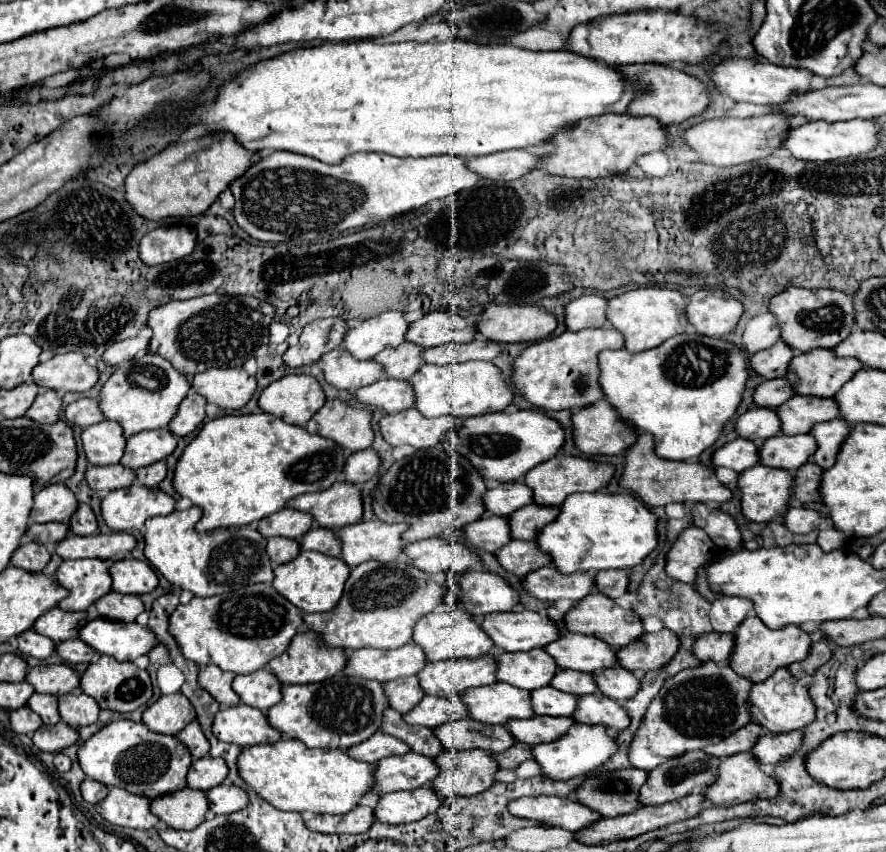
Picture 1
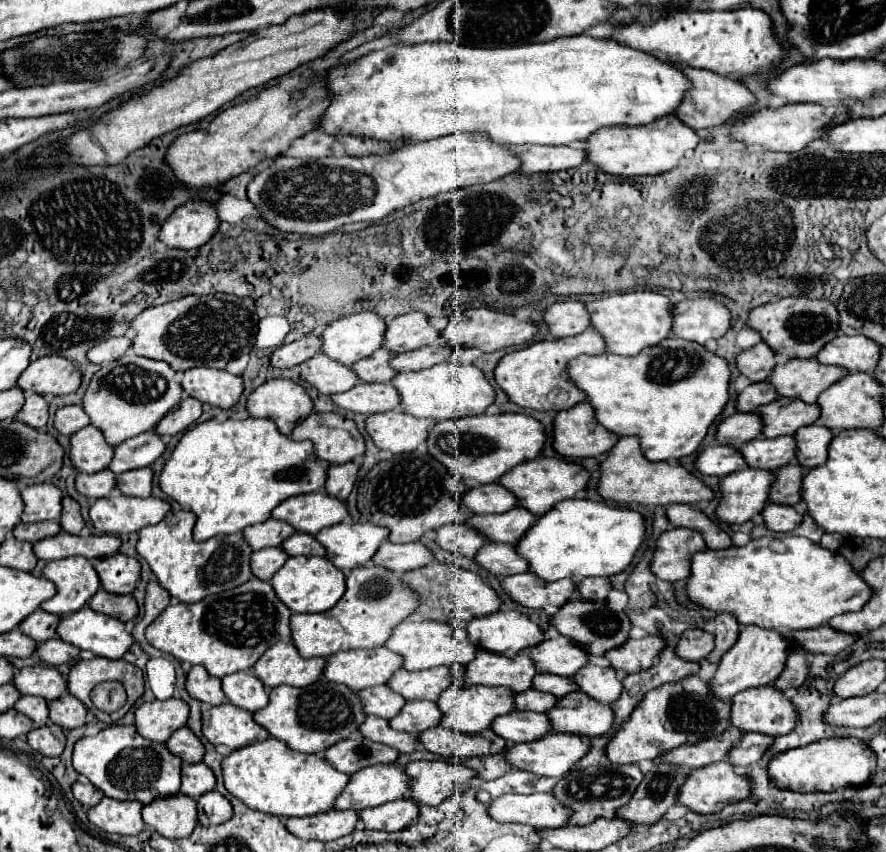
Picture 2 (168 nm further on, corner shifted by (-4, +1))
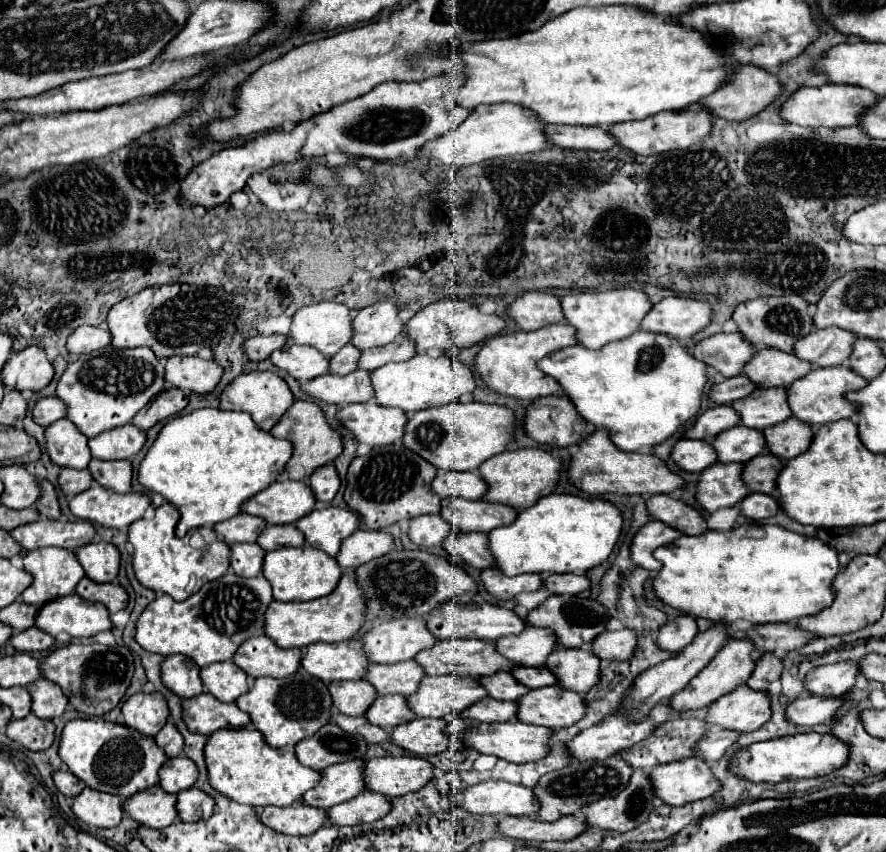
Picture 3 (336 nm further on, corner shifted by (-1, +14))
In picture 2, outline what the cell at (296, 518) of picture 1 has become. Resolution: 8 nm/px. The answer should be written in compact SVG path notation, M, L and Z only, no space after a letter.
M269 518L267 522L247 526L247 530L243 530L243 538L247 538L247 544L253 550L263 550L269 546L279 546L293 532L295 530L287 522L277 522L277 520Z

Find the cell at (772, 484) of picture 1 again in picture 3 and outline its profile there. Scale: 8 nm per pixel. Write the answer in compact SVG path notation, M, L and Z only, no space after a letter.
M714 463L704 469L698 483L696 501L710 513L720 507L734 507L748 495L748 487L742 479L744 465L740 463Z

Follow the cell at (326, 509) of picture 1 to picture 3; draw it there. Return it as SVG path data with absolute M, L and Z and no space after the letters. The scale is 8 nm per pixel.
M282 479L260 491L258 497L252 497L242 511L264 517L268 523L284 525L300 521L300 517L308 515L314 505L316 497L304 481Z

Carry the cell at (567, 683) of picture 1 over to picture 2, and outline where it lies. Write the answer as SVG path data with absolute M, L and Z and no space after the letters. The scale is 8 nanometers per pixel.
M537 674L533 678L533 688L541 690L541 692L549 692L557 698L579 690L579 686L571 678L563 678L563 676L555 676L555 674Z

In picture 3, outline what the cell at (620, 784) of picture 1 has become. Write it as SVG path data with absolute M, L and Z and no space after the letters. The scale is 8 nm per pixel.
M612 755L604 761L572 761L564 769L546 773L534 787L534 793L542 805L538 815L544 821L556 821L564 815L580 815L584 805L590 805L602 797L614 797L620 789L626 789L632 771L634 769L622 757Z

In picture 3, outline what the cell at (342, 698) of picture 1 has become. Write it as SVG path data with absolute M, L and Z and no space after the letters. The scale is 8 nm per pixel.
M304 669L284 679L276 677L254 679L250 691L240 699L236 699L236 705L242 711L250 713L252 723L272 747L296 745L302 739L312 737L320 727L330 723L334 707L332 695L328 693L328 685L322 681L314 681L308 673L304 673Z

